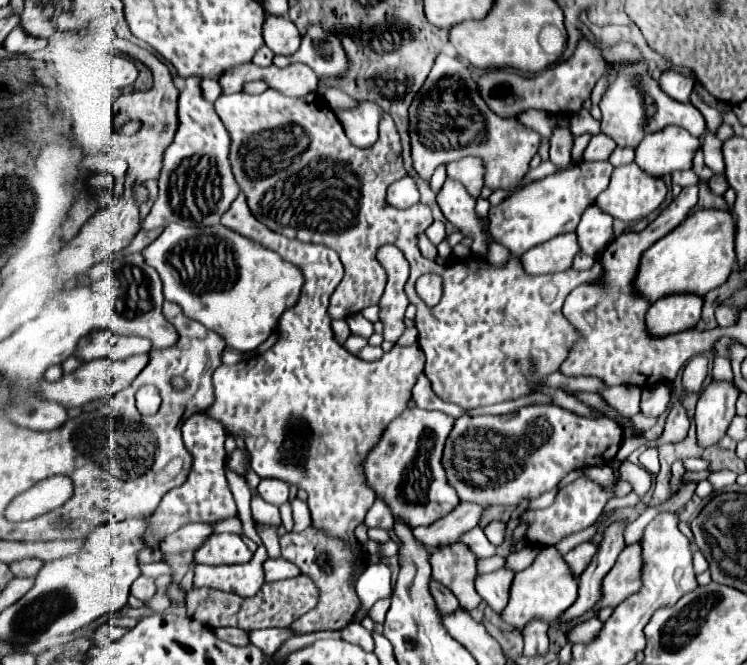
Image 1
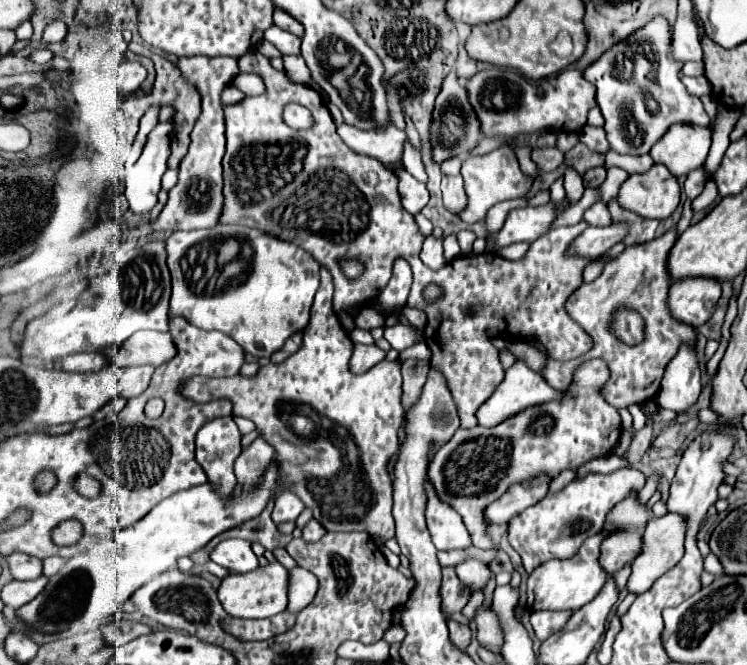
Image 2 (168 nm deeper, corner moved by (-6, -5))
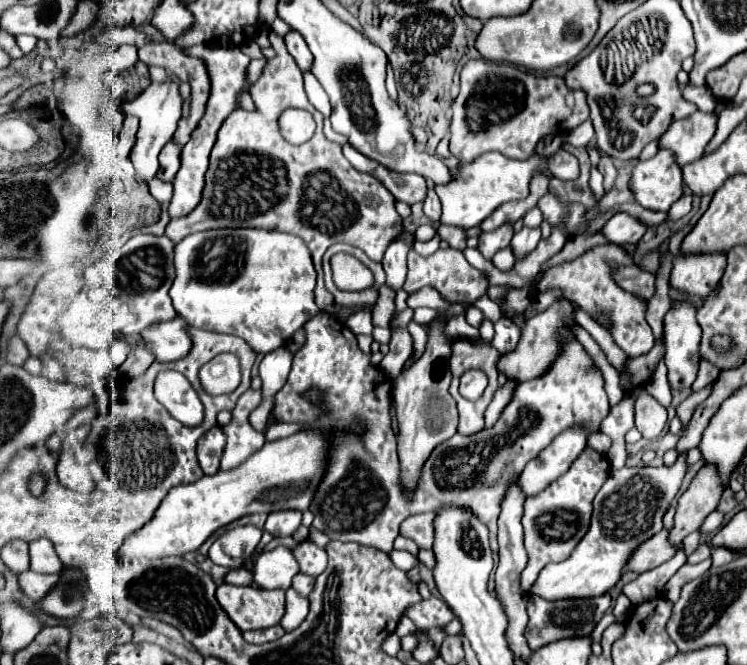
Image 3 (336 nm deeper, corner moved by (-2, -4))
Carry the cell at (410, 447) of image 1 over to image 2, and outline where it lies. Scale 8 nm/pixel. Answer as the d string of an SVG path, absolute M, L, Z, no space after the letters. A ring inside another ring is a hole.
M426 477L426 521L428 531L432 535L432 543L438 551L452 551L452 549L468 549L472 545L470 533L462 523L462 517L450 507L442 503L438 495L434 495L434 485L430 477Z

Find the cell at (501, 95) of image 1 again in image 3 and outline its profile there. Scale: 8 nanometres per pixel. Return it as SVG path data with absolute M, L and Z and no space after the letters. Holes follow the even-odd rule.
M472 58L464 64L460 72L460 94L452 104L452 138L450 138L450 154L460 160L458 166L450 168L450 182L458 178L458 172L464 164L472 162L484 152L500 152L506 158L526 160L534 154L536 144L548 134L564 134L574 130L578 124L588 120L588 104L586 94L582 90L570 90L560 76L534 76L522 72L518 68L506 68L510 64L496 64L484 58Z

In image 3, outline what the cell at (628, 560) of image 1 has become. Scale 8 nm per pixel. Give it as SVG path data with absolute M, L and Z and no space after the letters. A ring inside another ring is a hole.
M704 464L694 476L688 490L678 498L678 508L674 516L674 528L670 532L672 544L682 544L682 540L698 530L704 518L716 510L720 496L724 492L724 482L720 472L712 464Z

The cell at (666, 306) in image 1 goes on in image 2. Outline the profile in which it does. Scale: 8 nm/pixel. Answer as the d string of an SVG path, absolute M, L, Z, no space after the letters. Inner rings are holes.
M682 279L670 285L668 307L670 315L680 323L690 323L692 327L704 325L720 299L720 283L714 279Z

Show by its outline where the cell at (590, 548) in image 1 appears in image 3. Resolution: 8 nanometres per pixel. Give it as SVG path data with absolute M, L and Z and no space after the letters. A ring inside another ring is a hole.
M662 530L660 534L656 534L654 538L646 540L642 546L638 546L638 550L628 560L626 570L634 570L634 572L652 570L652 568L668 562L676 552L678 552L678 546L670 544L668 532Z

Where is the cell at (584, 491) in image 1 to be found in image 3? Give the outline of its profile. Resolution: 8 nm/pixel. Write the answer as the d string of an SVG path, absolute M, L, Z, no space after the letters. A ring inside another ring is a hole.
M586 448L580 454L580 458L574 460L574 464L568 468L566 474L554 480L540 494L526 498L522 522L524 522L524 544L528 550L528 566L522 572L522 590L526 592L530 590L544 564L562 562L572 554L576 544L588 532L592 516L592 500L608 476L610 476L610 462L606 454L598 454L596 450Z

